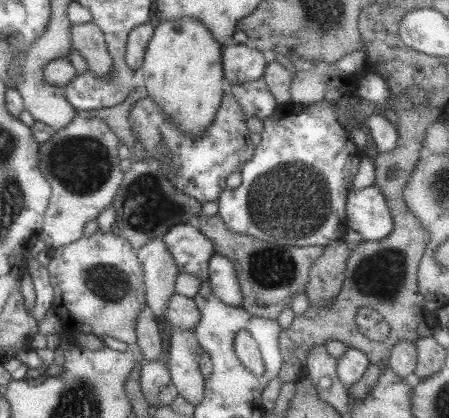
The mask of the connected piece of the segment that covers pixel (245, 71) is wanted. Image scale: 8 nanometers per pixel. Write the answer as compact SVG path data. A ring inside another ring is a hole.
M236 44L221 48L224 78L230 83L251 82L263 77L269 56L251 46Z

